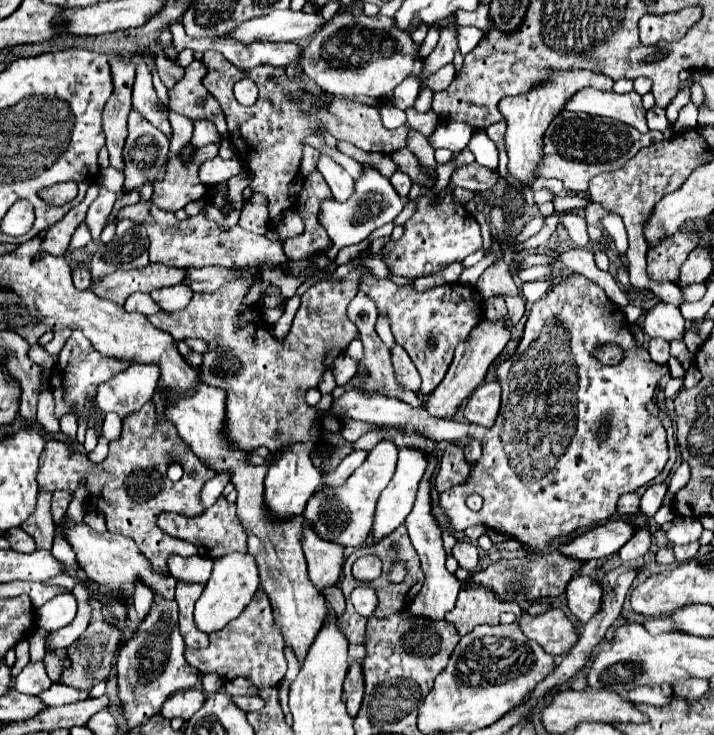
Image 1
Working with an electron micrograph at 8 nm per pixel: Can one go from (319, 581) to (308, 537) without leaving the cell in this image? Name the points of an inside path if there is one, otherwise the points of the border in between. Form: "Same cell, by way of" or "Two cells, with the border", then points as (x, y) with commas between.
Same cell, by way of (312, 559)

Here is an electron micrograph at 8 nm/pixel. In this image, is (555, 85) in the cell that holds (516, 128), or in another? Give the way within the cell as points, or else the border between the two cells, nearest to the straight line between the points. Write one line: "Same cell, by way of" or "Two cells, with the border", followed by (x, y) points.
Same cell, by way of (529, 122), (536, 113)

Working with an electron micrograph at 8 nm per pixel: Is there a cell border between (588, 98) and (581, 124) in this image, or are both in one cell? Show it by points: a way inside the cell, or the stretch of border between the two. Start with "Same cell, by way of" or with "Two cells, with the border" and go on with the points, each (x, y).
Two cells, with the border (563, 109), (574, 114), (611, 118), (625, 123), (626, 126), (633, 127), (634, 130), (641, 133), (650, 131)

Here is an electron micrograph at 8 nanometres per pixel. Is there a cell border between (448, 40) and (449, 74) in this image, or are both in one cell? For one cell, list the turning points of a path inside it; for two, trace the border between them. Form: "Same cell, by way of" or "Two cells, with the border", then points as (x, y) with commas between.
Two cells, with the border (425, 85), (430, 76), (433, 76), (439, 69), (441, 69), (445, 65), (453, 62)

